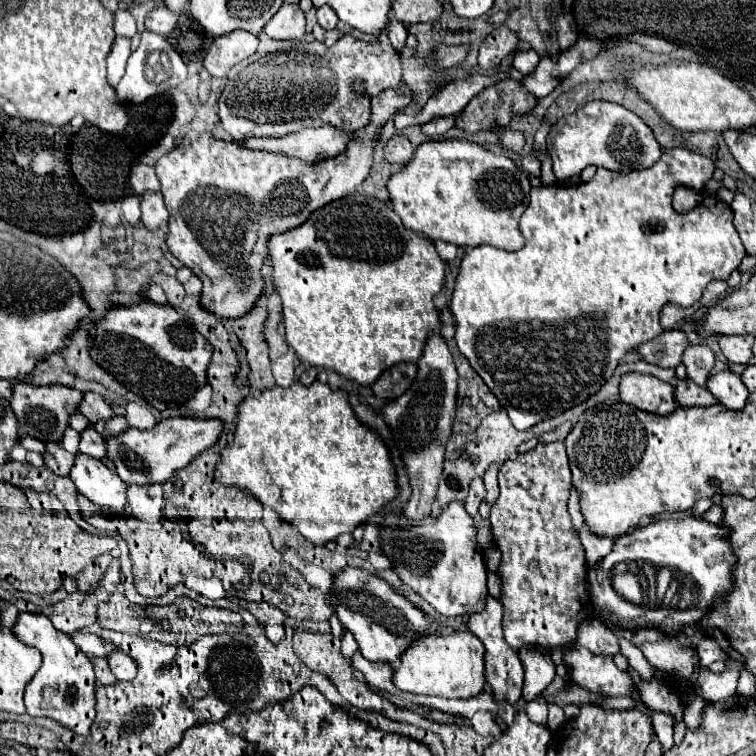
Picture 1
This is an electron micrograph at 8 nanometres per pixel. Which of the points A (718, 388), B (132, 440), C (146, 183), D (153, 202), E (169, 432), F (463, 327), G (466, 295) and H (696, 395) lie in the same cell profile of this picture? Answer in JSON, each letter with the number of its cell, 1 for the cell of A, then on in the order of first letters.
{"A":1,"B":2,"C":3,"D":4,"E":2,"F":5,"G":5,"H":6}

